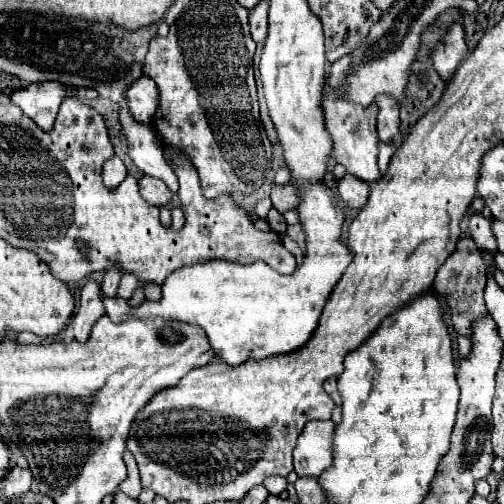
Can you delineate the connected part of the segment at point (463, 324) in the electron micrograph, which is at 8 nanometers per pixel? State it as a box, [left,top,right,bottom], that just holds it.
[433,238,487,336]

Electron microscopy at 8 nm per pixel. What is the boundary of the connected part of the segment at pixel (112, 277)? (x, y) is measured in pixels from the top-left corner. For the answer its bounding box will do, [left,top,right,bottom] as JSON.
[101,268,121,296]

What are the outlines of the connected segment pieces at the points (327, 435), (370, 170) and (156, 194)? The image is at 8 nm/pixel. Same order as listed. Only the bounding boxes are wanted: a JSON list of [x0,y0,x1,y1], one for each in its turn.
[[293,420,335,476],[325,56,381,184],[139,176,171,206]]

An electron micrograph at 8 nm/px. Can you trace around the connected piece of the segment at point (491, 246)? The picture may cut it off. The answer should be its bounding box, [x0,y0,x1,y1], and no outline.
[469,214,497,254]

